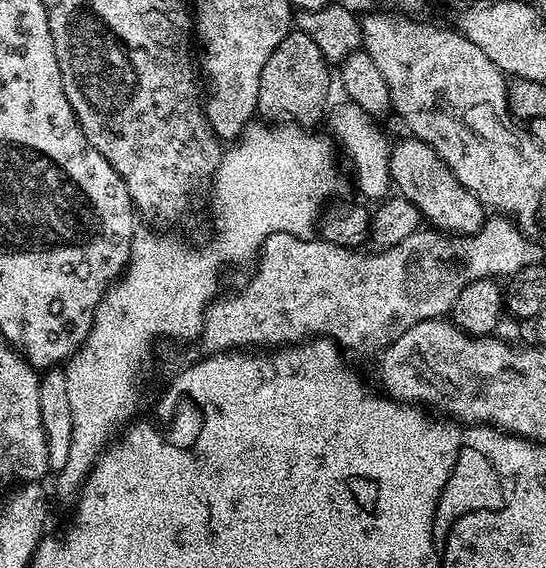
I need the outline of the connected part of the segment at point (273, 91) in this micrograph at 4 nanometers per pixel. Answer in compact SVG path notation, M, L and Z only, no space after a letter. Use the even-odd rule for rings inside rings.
M290 29L289 34L279 40L279 48L267 56L267 64L263 64L257 114L265 120L292 120L298 126L316 127L313 125L320 118L322 121L330 101L329 69L330 63L315 41L301 30Z

